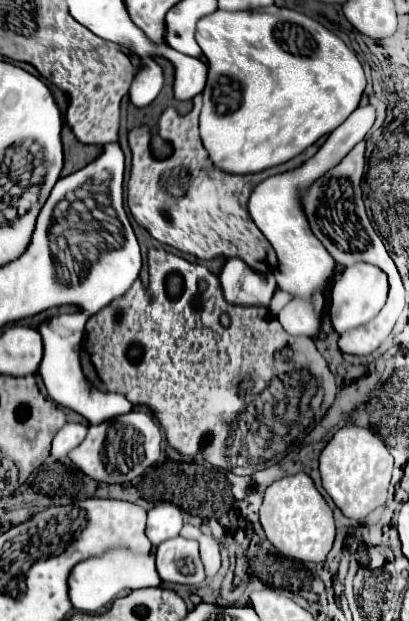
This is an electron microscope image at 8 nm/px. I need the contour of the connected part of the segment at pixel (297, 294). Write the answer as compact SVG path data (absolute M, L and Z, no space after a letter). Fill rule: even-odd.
M372 104L354 110L350 114L350 118L328 136L328 140L322 144L322 148L316 152L316 156L312 156L306 164L302 164L300 168L296 168L292 172L266 178L264 182L260 182L254 188L254 192L250 196L250 204L248 204L250 216L252 216L254 224L258 226L258 230L272 244L272 248L278 256L278 270L280 272L274 274L278 288L294 294L294 300L288 306L284 306L277 315L278 322L282 324L282 328L288 334L310 336L310 338L314 338L318 334L318 320L312 312L312 292L320 284L328 284L328 280L334 274L334 266L336 266L334 258L324 250L324 246L312 234L308 220L304 216L302 204L298 200L298 192L304 186L310 186L324 172L334 168L360 140L364 140L364 136L372 128L374 120L376 120L376 110Z

